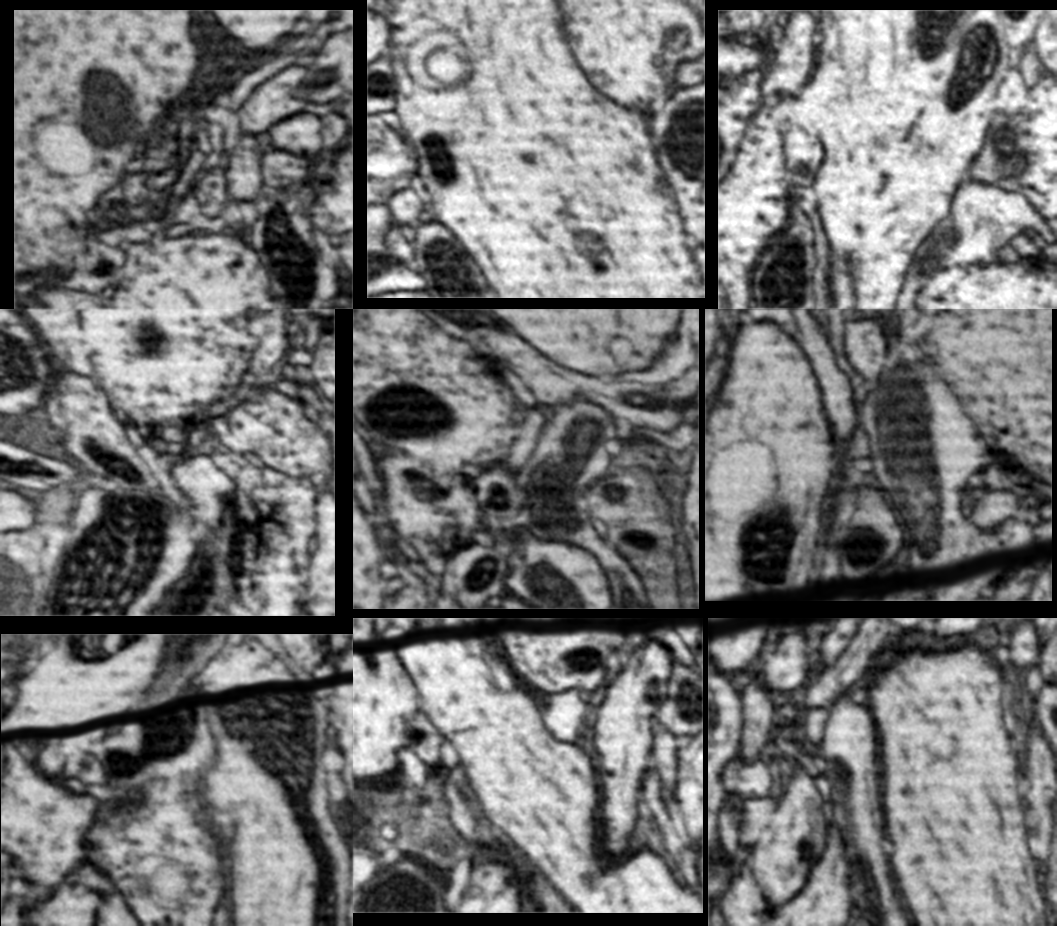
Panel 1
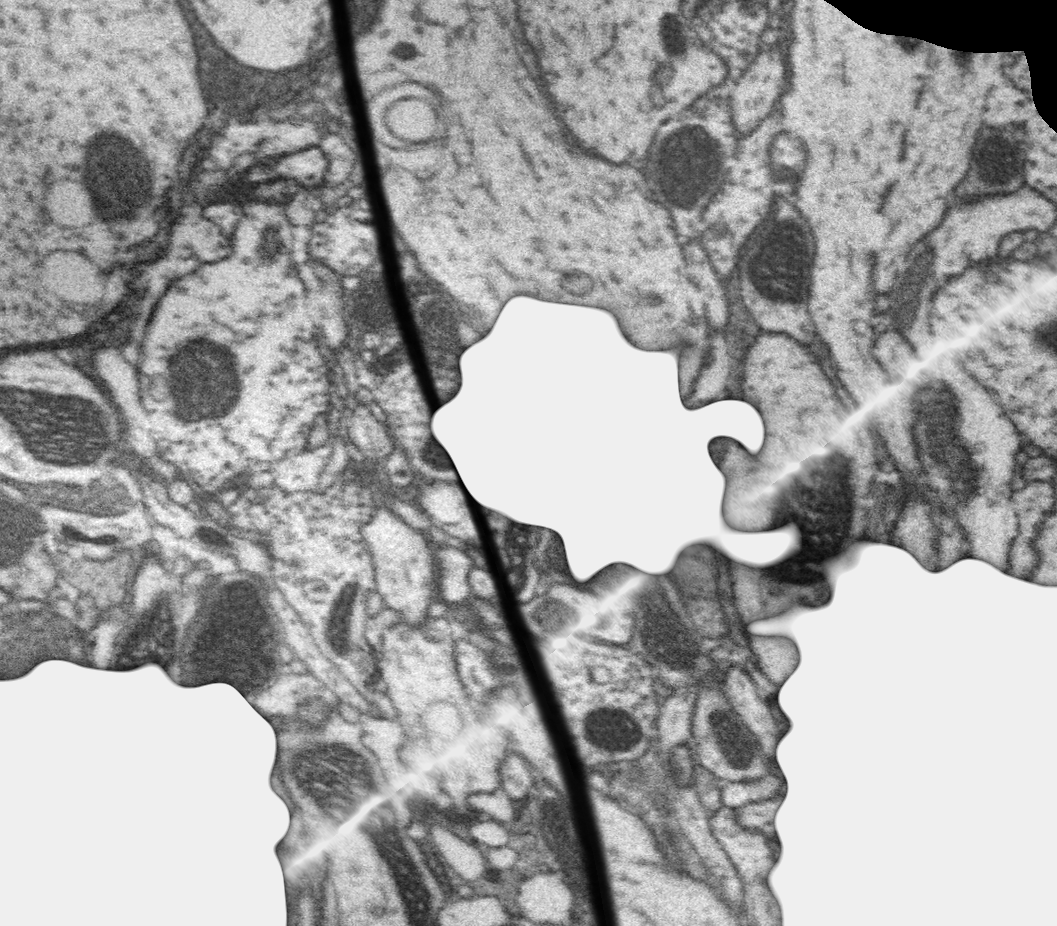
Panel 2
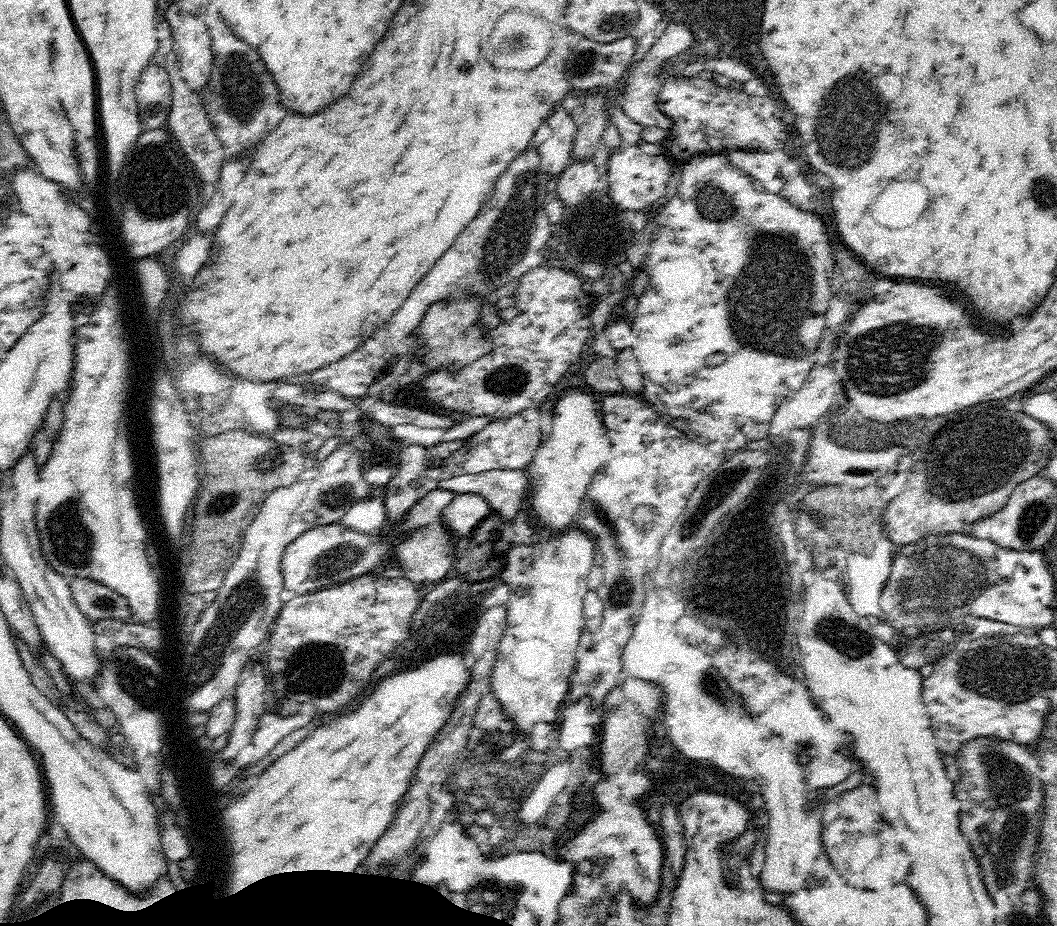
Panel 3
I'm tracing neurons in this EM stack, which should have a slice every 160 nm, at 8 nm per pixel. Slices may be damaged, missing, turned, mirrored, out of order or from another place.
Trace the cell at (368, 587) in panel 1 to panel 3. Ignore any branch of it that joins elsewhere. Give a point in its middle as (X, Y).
(560, 473)

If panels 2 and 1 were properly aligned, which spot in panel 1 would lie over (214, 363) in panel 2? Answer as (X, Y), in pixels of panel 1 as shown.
(171, 319)

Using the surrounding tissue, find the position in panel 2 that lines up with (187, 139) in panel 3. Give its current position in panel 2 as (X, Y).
(758, 209)

